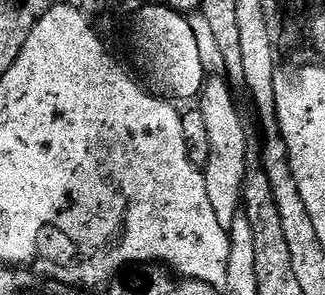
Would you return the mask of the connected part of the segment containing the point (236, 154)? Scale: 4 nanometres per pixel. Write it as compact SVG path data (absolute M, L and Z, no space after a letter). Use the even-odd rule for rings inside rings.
M221 77L206 78L203 90L199 95L199 110L202 113L202 124L205 135L209 138L209 168L203 174L207 191L214 207L237 207L242 205L247 176L251 170L249 164L250 136L243 129L243 121L238 111L238 100L233 100L229 87Z

